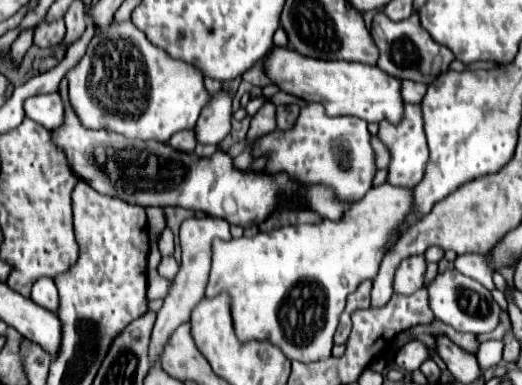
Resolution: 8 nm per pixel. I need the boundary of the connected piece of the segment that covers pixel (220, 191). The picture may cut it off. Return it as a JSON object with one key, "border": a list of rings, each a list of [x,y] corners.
{"border":[[[64,78],[58,88],[64,100],[64,124],[52,132],[52,142],[64,148],[70,168],[76,176],[88,182],[96,192],[126,200],[138,206],[182,206],[188,210],[202,210],[208,216],[218,216],[228,220],[230,224],[238,224],[242,228],[258,226],[264,222],[280,204],[284,194],[294,192],[300,202],[320,214],[322,218],[338,220],[346,206],[338,202],[334,192],[326,186],[308,186],[302,188],[298,182],[290,180],[286,174],[256,174],[256,172],[240,172],[232,166],[232,158],[218,150],[210,158],[200,158],[196,154],[178,152],[168,144],[160,144],[156,140],[130,140],[122,134],[110,130],[88,130],[80,124],[76,112],[68,100],[68,80]]]}

